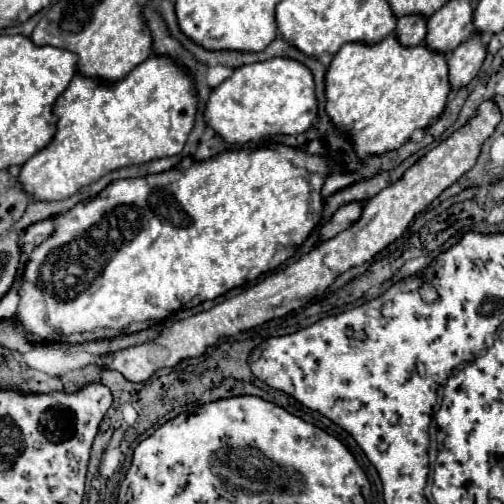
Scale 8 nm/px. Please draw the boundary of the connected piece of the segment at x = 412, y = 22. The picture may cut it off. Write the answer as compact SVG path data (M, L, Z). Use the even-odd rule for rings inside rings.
M403 16L397 20L395 36L403 46L419 46L423 44L427 34L427 20L421 16Z

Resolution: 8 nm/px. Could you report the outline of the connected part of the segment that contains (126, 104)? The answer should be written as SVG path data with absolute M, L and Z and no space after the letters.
M151 56L119 82L85 78L77 74L53 106L53 114L57 116L57 132L53 140L23 164L17 176L19 184L23 192L29 194L31 202L57 202L71 198L83 186L97 182L101 176L117 168L175 156L185 146L185 140L195 124L195 112L197 98L193 80L171 58Z

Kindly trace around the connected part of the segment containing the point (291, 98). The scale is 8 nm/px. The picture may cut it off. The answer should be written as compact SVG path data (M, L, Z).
M275 58L247 64L217 86L205 104L205 124L229 144L259 142L271 136L301 134L311 128L317 116L317 98L311 72L297 60Z

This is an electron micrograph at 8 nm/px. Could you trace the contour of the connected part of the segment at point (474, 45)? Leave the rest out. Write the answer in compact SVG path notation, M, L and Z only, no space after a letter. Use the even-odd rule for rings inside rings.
M473 32L467 42L463 42L451 54L447 54L451 90L457 92L457 90L465 88L479 74L483 60L485 60L483 40L477 32Z

